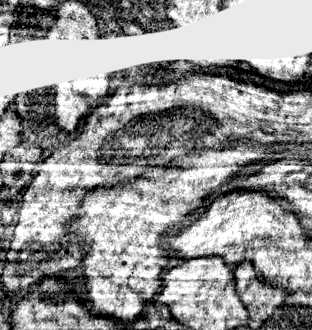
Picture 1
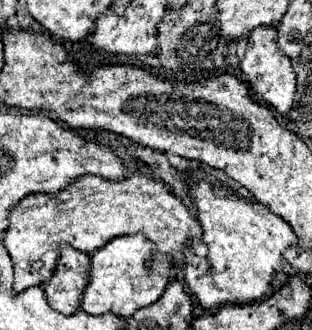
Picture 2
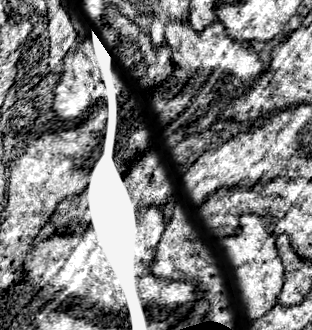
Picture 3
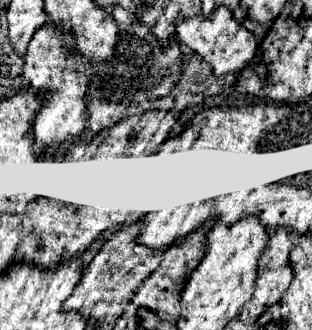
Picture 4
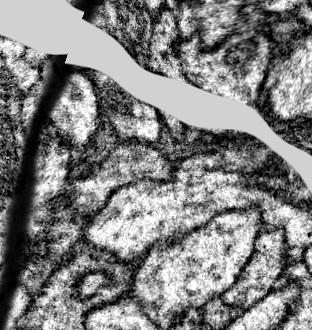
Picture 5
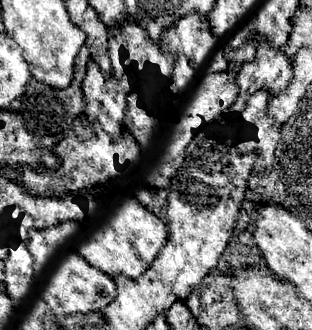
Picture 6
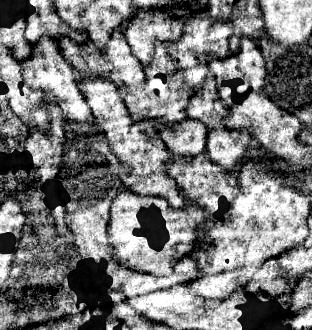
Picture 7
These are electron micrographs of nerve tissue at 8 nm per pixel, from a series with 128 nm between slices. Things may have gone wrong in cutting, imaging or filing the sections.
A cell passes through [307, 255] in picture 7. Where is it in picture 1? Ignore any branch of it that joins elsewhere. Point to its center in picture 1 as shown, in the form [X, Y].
[262, 302]

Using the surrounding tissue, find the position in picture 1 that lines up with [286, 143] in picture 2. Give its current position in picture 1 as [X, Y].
[59, 160]

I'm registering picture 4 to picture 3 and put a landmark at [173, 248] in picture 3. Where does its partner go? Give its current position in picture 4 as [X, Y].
[102, 271]

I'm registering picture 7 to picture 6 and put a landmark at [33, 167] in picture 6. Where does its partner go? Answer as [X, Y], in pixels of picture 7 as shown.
[304, 134]

